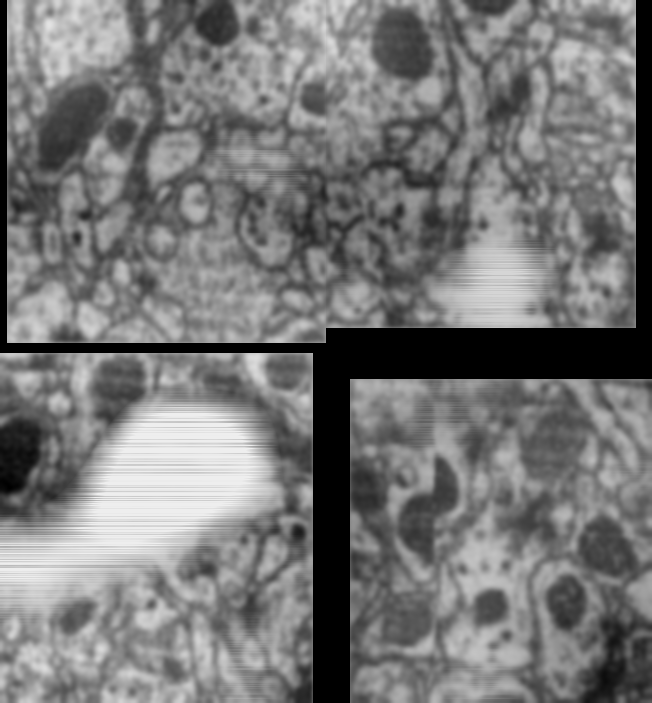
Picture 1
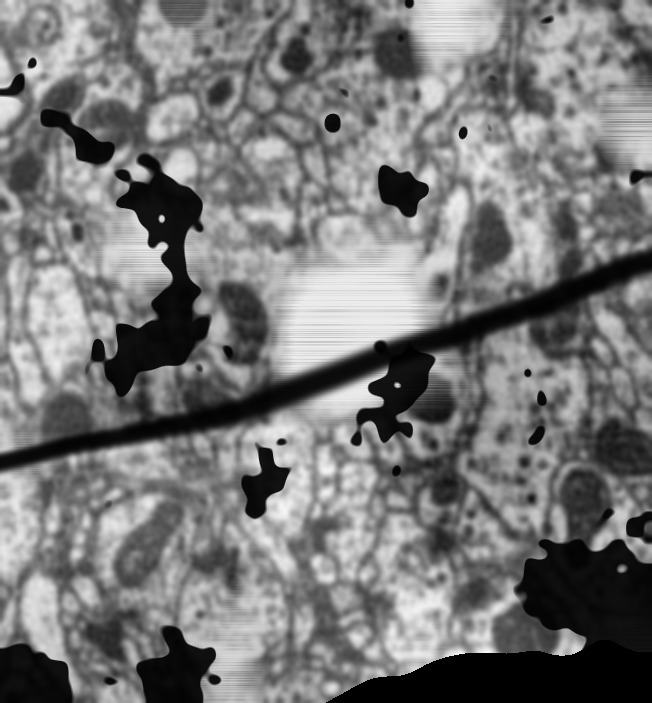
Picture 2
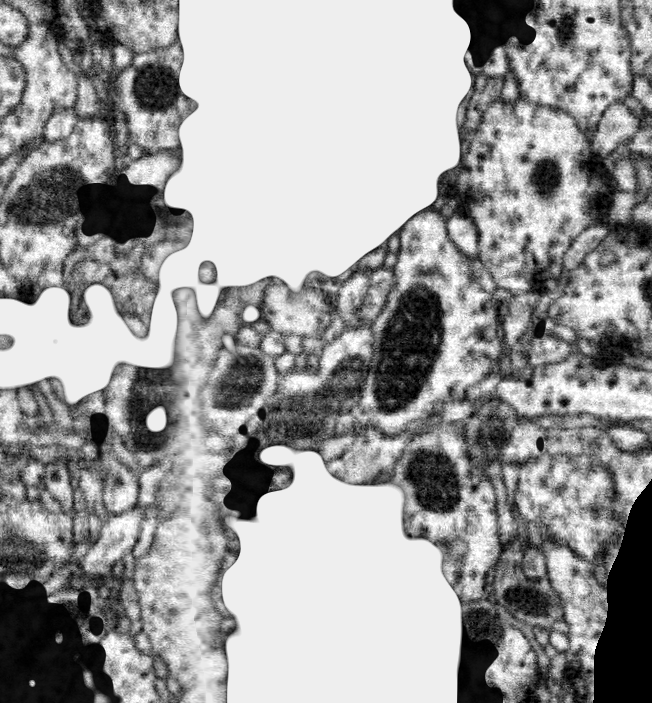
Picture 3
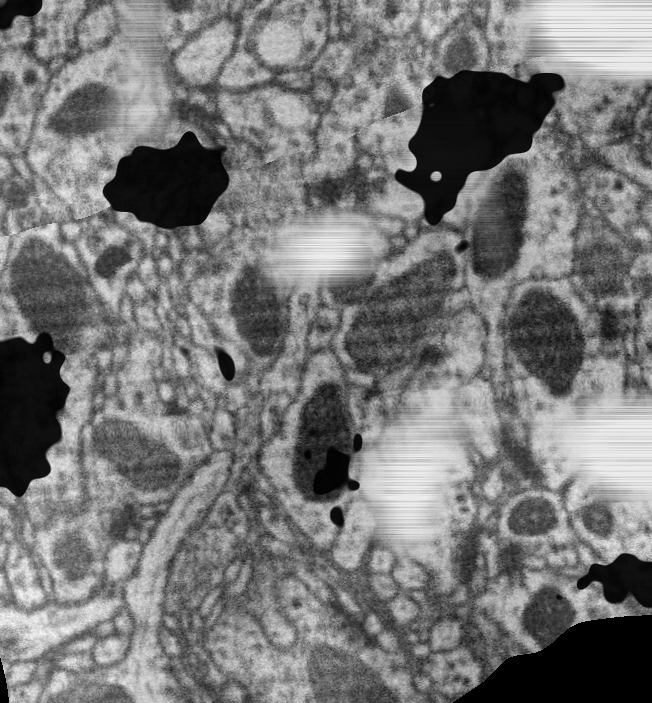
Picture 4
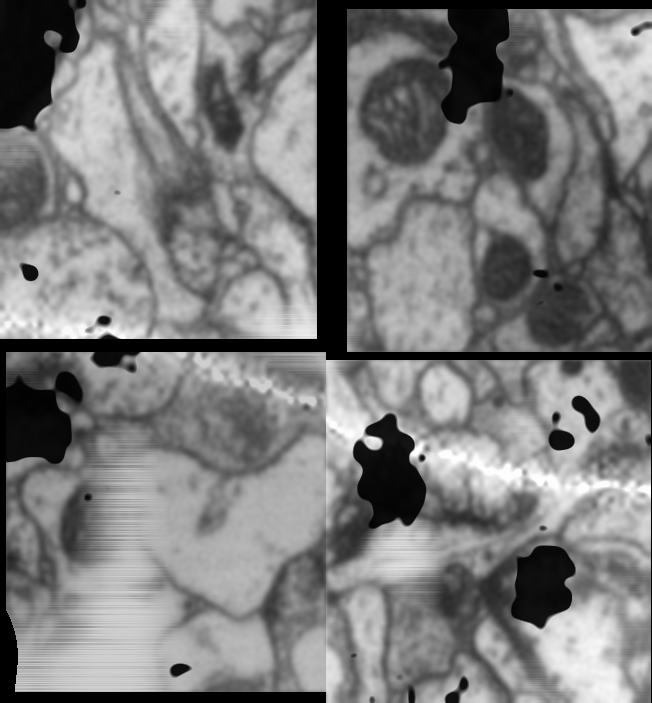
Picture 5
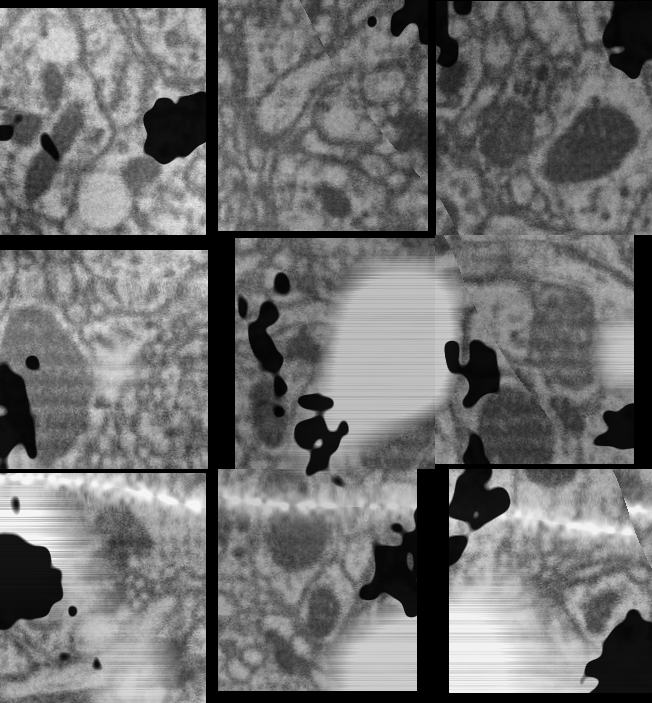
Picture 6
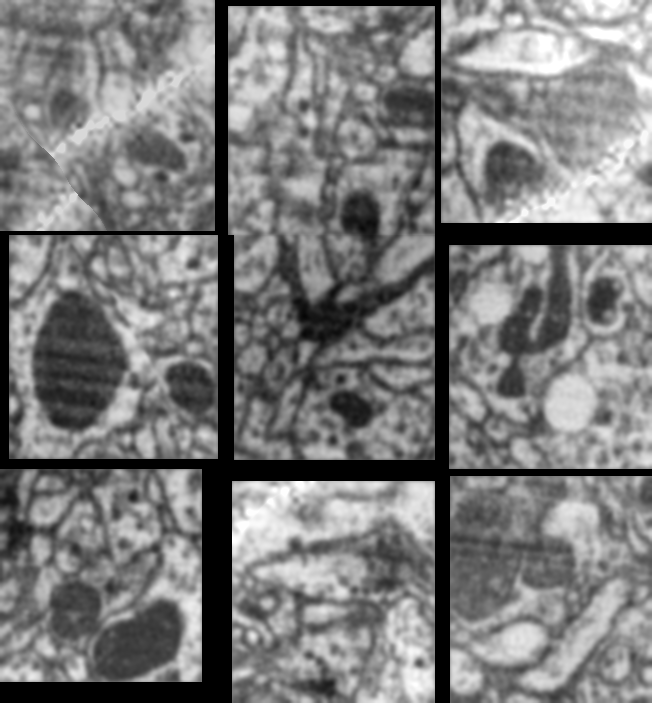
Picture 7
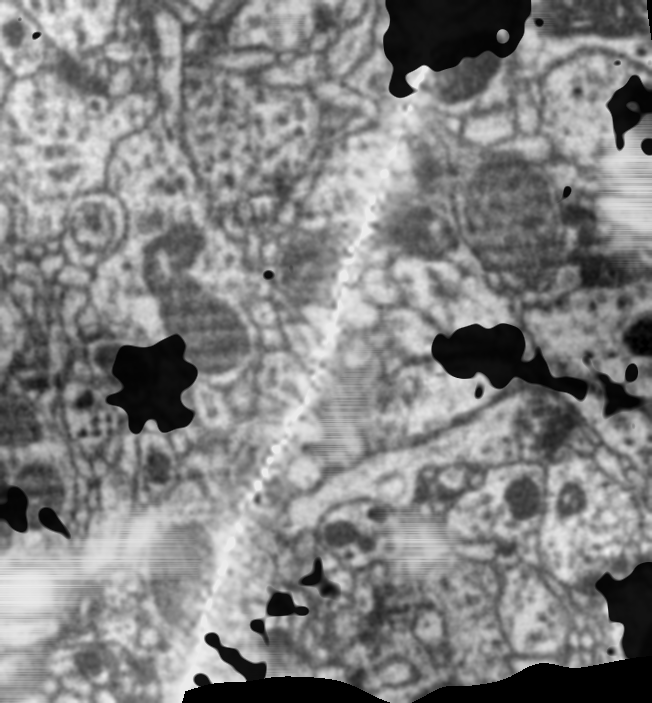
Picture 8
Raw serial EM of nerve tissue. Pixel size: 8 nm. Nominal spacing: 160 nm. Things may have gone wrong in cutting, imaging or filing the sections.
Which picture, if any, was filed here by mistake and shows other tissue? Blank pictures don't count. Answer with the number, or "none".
5

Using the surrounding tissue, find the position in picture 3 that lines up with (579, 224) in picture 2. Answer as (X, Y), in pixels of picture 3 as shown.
(506, 325)

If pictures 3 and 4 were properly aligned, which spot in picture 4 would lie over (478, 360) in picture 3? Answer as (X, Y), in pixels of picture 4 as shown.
(573, 221)

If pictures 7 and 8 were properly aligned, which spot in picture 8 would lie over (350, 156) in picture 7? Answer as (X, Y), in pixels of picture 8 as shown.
(265, 326)

